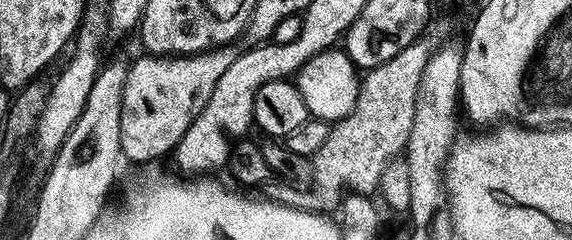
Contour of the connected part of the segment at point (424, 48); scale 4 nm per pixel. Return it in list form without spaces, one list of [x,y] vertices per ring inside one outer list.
[[[416,40],[398,56],[364,73],[355,108],[330,127],[326,143],[311,156],[314,176],[308,186],[279,180],[266,185],[265,196],[287,207],[331,214],[340,209],[346,192],[374,195],[387,163],[406,149],[413,128],[422,74],[433,51],[425,41]]]

